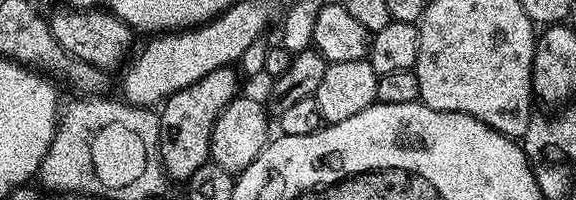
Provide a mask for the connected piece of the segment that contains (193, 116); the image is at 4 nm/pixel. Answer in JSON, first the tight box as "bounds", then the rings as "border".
{"bounds":[158,67,240,182],"border":[[[230,67],[212,71],[204,75],[204,79],[176,91],[161,106],[158,113],[158,156],[171,182],[189,181],[201,165],[210,161],[210,136],[216,119],[220,111],[224,111],[224,107],[228,107],[228,103],[232,103],[240,93],[239,74],[234,74],[234,71]]]}

